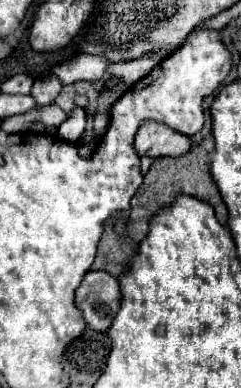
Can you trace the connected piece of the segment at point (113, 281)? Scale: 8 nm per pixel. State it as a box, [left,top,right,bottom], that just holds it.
[76,270,120,332]

